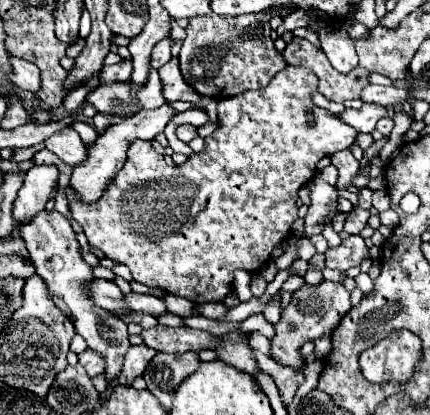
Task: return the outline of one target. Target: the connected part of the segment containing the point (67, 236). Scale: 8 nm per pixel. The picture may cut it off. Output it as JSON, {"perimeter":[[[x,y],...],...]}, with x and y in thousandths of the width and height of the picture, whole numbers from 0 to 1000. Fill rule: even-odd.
{"perimeter":[[[93,511],[70,540],[51,540],[47,564],[60,583],[60,598],[70,607],[70,627],[84,641],[84,660],[98,665],[98,675],[107,680],[112,699],[144,713],[144,723],[158,733],[158,742],[172,757],[172,786],[177,800],[205,824],[205,839],[219,843],[223,853],[233,853],[247,872],[247,892],[242,906],[251,916],[251,925],[274,906],[279,887],[284,887],[284,867],[293,843],[302,839],[298,824],[298,800],[293,800],[293,781],[265,761],[251,757],[251,747],[228,742],[209,713],[205,713],[205,680],[219,675],[214,665],[214,646],[191,627],[186,617],[186,588],[177,583],[177,564],[163,545],[163,535],[126,511]]]}

